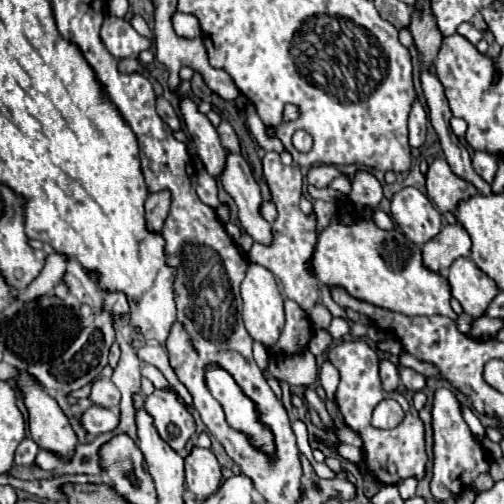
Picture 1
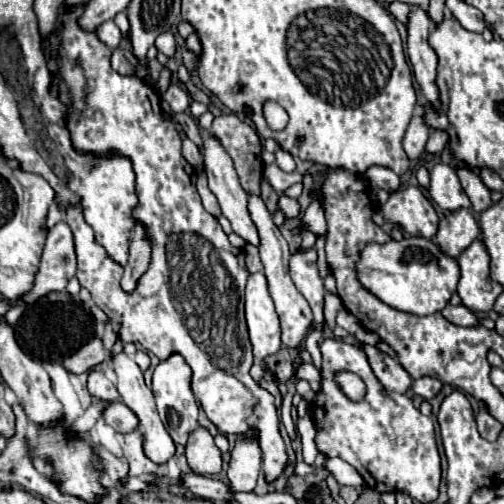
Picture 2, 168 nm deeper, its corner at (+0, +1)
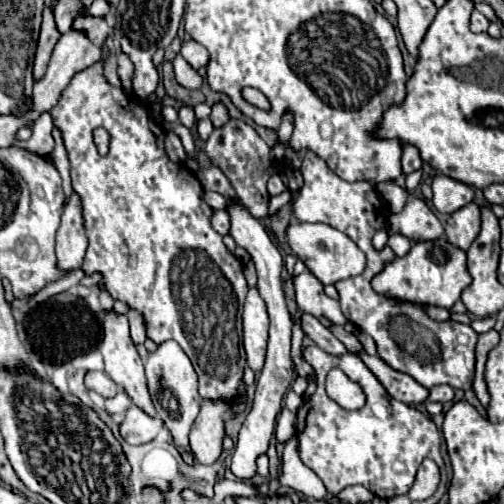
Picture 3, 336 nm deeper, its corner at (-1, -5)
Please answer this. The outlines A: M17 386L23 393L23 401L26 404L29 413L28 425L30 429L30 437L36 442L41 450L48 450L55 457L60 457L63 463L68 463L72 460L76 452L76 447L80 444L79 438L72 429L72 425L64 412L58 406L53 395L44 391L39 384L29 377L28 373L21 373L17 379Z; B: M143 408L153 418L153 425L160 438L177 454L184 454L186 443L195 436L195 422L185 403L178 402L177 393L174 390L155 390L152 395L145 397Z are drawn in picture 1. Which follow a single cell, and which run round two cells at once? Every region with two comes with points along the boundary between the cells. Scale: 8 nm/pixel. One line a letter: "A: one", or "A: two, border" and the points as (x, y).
A: one
B: one

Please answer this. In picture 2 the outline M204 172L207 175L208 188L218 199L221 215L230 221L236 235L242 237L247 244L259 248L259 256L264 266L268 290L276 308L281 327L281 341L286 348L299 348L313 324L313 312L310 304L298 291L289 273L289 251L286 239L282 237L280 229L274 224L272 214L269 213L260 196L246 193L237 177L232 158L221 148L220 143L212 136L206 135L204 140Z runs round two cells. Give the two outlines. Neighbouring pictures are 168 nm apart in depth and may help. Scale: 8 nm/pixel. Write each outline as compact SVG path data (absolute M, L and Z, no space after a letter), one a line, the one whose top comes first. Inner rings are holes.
M206 135L204 140L204 172L207 175L208 188L218 199L221 207L221 215L230 221L230 225L236 235L242 237L247 244L254 245L259 248L260 236L258 229L252 221L250 212L248 211L249 193L242 188L242 184L237 177L236 168L232 162L232 158L221 148L220 143L212 136Z
M249 194L248 211L260 236L259 256L262 265L264 266L265 277L268 283L268 290L276 308L278 320L280 320L281 327L281 341L286 348L299 348L300 343L306 337L313 324L313 312L310 304L303 297L302 293L298 291L294 282L292 282L289 273L289 259L291 252L289 251L286 239L282 237L280 229L274 224L272 214L269 213L264 201L260 196L253 196Z

